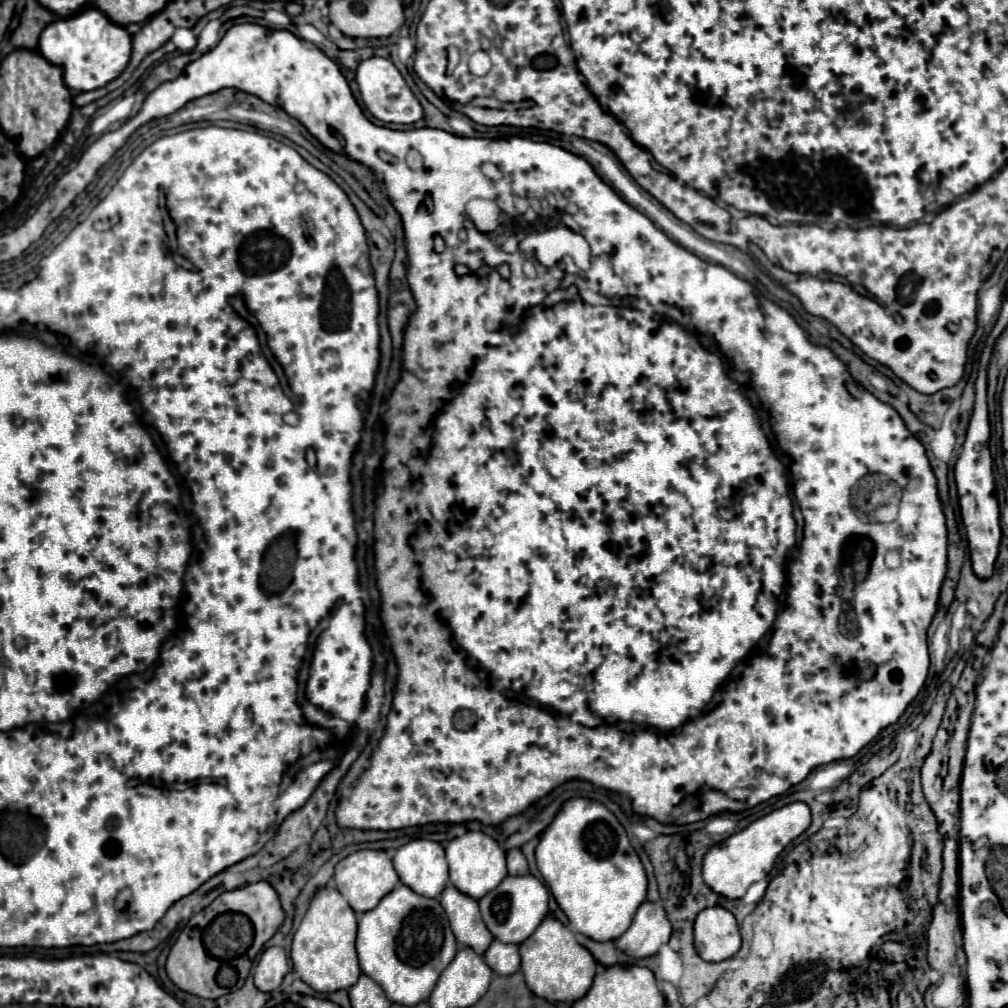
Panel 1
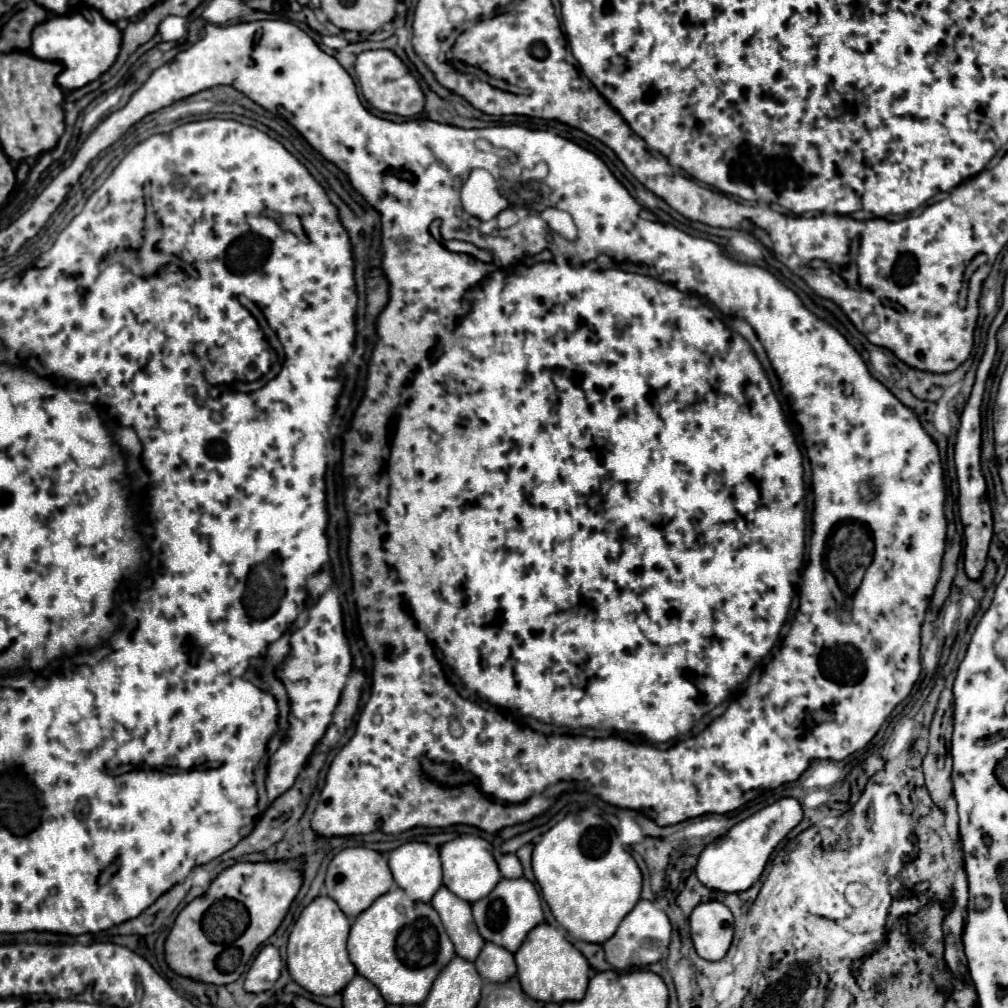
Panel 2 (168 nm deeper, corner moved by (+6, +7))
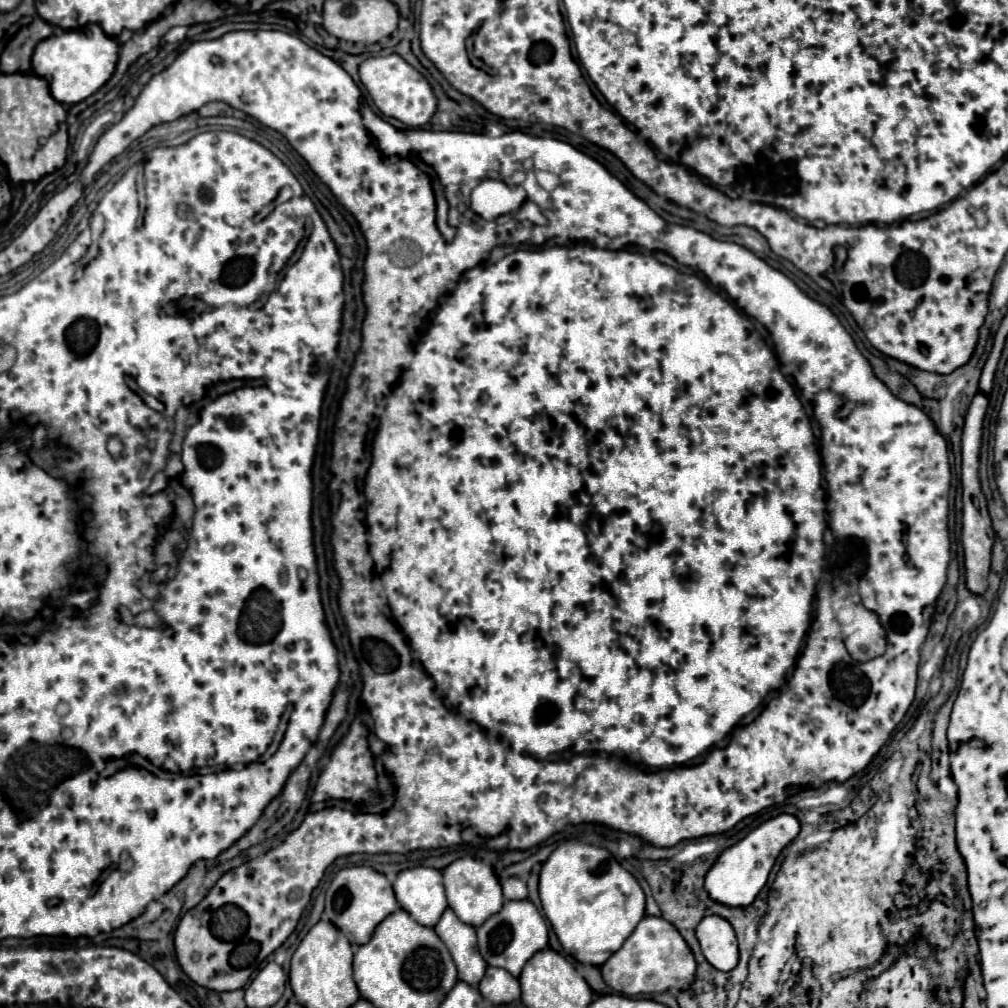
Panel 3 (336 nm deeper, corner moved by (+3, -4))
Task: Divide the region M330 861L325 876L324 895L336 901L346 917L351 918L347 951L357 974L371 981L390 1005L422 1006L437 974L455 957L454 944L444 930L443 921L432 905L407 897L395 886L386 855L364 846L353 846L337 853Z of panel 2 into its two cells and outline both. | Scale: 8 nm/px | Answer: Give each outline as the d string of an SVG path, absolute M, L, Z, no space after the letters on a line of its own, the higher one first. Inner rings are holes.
M353 846L337 853L330 861L325 876L324 895L336 901L340 910L348 918L357 918L368 909L381 894L388 893L395 887L393 875L390 872L386 855L364 846Z
M397 886L393 887L393 889L389 889L388 893L381 894L376 901L372 902L372 905L368 906L368 909L365 909L364 912L357 916L357 918L353 918L351 920L347 951L350 961L352 961L357 974L362 975L362 977L365 977L368 979L368 981L371 981L372 984L374 984L376 988L380 990L380 995L382 995L384 1001L390 1005L422 1006L425 998L428 996L429 989L432 988L432 984L437 978L437 974L440 974L440 970L444 969L444 966L448 965L448 962L455 957L454 944L452 943L452 940L450 940L450 937L448 937L447 930L444 930L443 921L440 919L438 912L432 908L430 903L416 901L413 898L407 897L407 893L404 893L404 890L399 889Z

